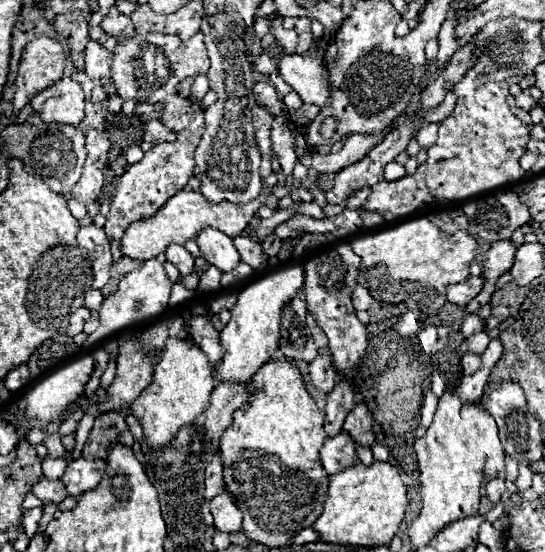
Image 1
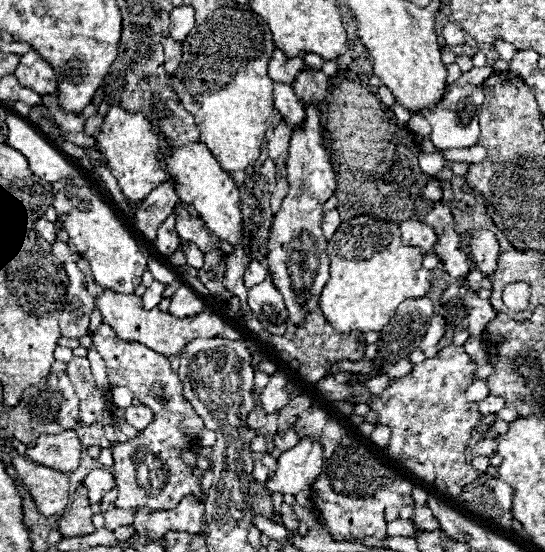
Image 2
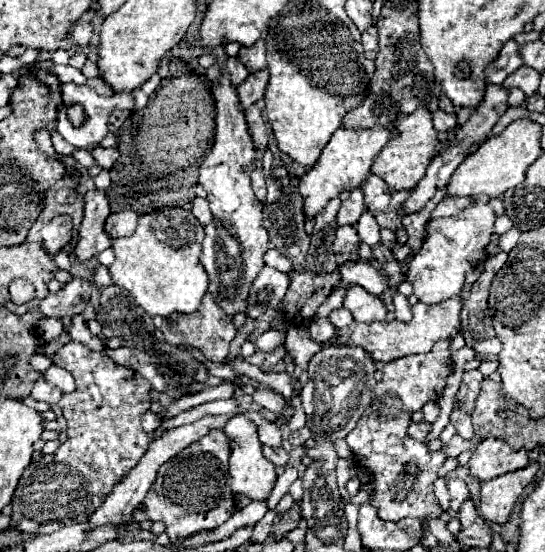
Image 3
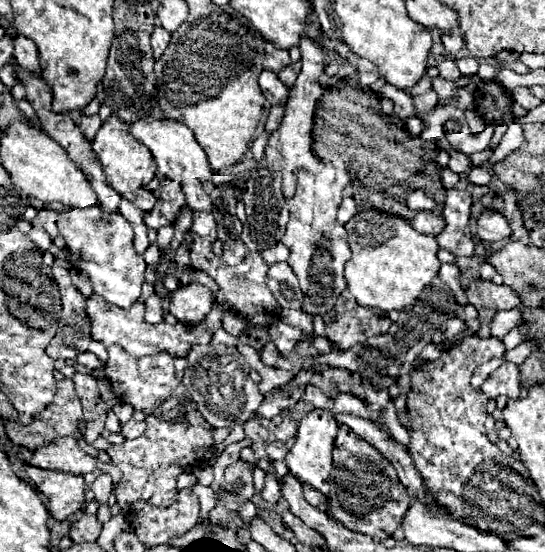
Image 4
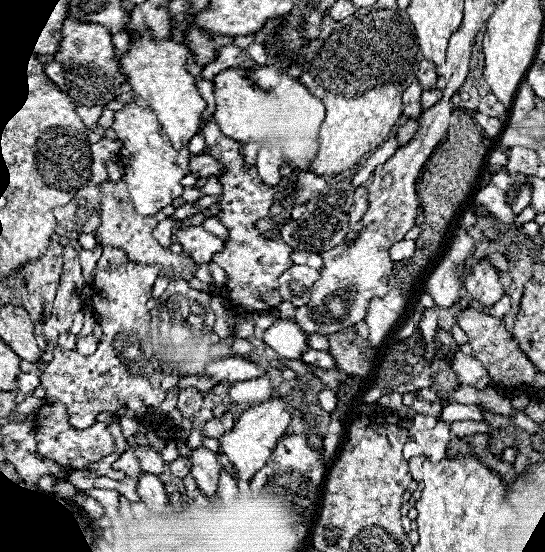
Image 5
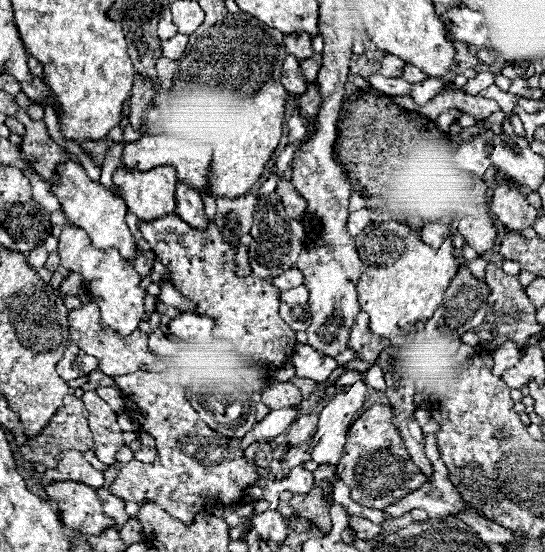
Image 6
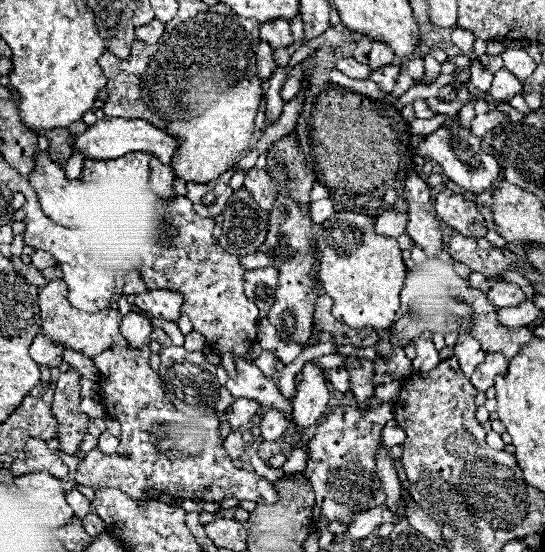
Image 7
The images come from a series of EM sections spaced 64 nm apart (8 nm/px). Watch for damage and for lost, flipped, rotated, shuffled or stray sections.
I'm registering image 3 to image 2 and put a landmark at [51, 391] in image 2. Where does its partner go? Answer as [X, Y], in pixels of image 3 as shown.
[502, 402]

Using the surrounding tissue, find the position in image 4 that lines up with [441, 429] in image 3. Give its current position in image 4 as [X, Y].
[115, 427]

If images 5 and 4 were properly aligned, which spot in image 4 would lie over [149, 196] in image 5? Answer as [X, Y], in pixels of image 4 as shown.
[121, 287]

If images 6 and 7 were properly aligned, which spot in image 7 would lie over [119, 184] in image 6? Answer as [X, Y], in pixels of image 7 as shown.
[88, 168]

